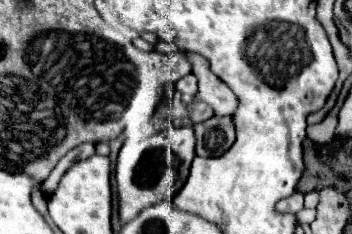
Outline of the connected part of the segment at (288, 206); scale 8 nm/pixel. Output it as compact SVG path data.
M294 192L292 196L278 202L280 212L300 212L302 208L304 208L304 194L302 192Z

